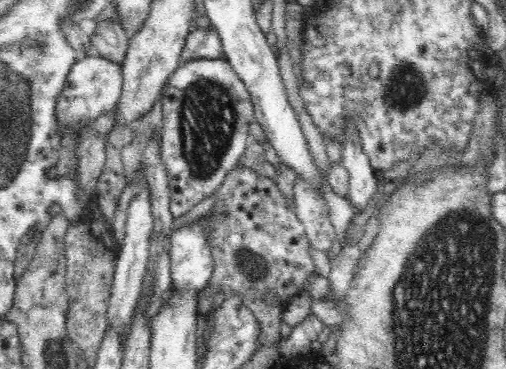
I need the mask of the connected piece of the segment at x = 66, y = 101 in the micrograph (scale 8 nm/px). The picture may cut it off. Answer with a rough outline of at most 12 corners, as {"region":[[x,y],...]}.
{"region":[[80,57],[56,103],[58,134],[115,109],[121,63]]}

